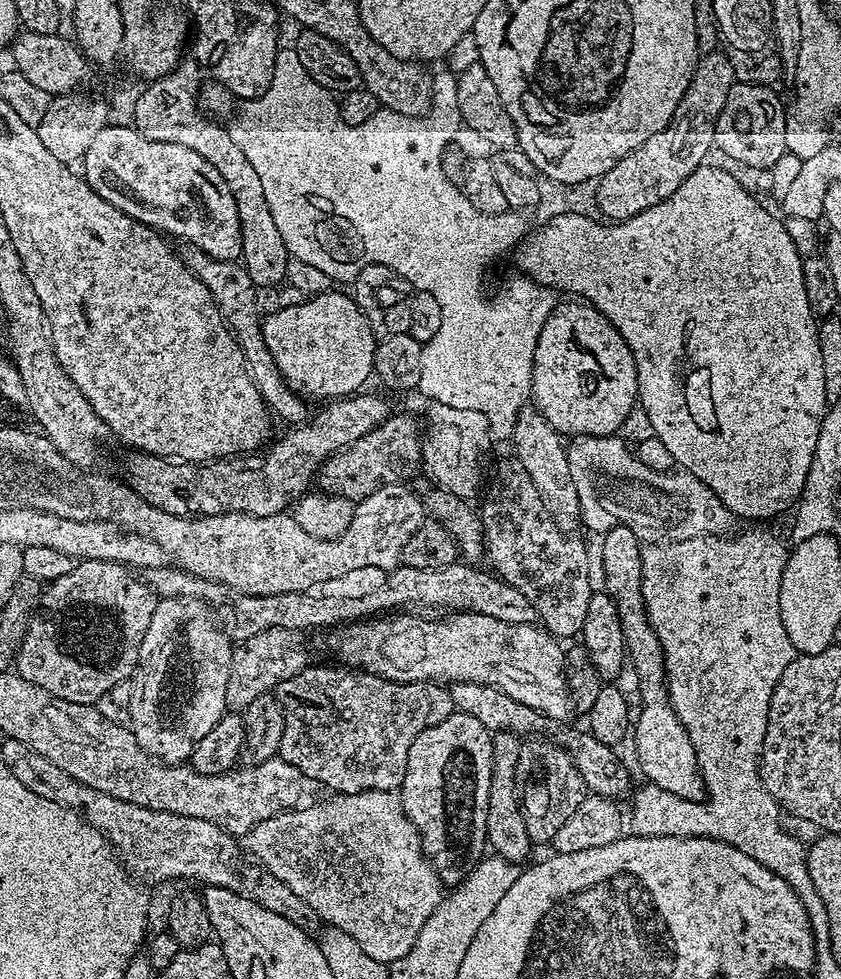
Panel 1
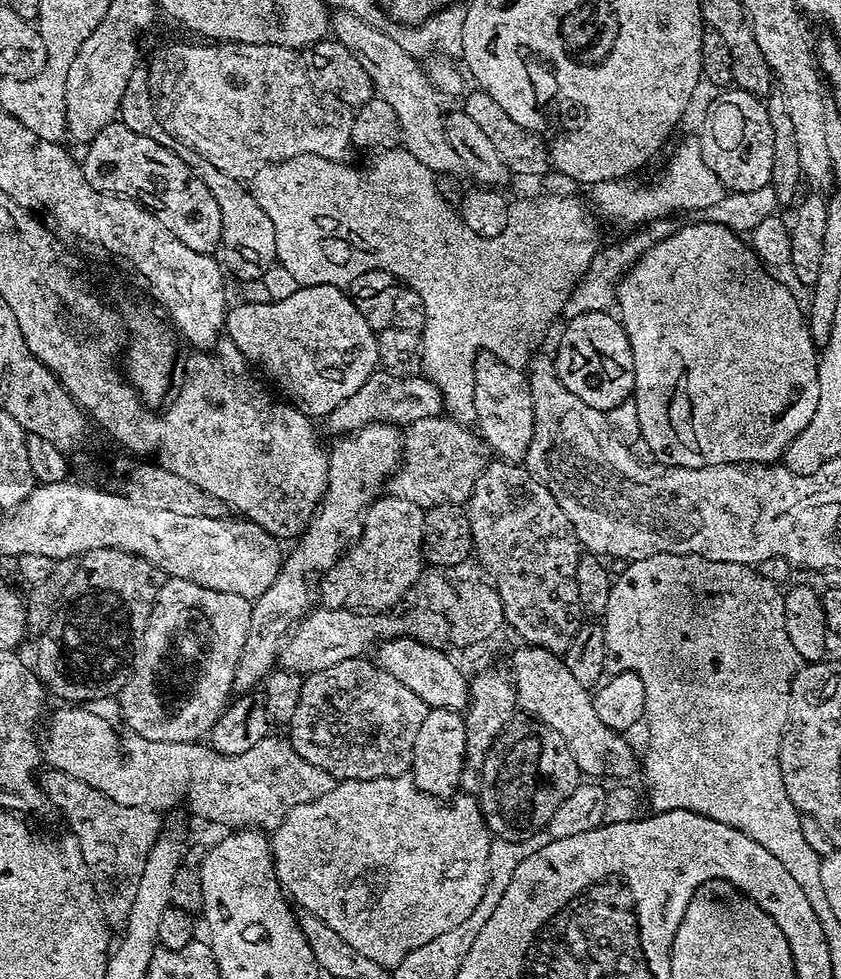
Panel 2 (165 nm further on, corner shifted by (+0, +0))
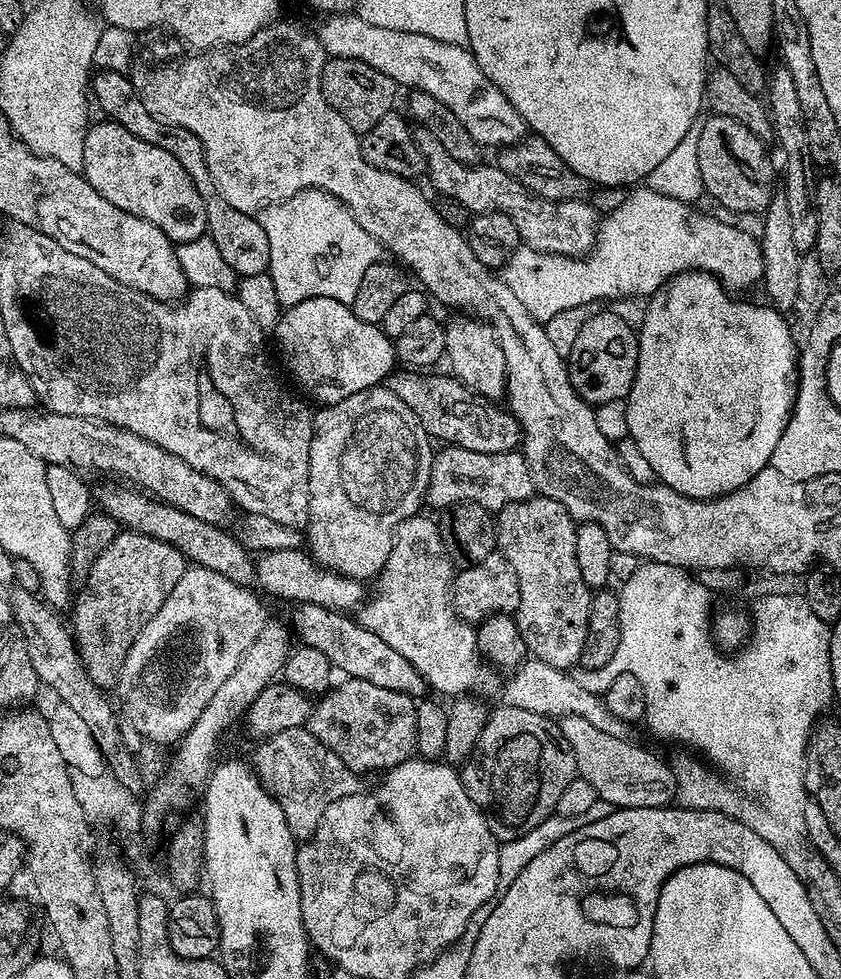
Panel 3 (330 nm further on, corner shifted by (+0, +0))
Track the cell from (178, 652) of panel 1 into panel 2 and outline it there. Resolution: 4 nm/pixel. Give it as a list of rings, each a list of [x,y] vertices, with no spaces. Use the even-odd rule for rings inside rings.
[[[165,579],[156,589],[156,601],[148,615],[148,621],[143,632],[138,637],[138,643],[132,653],[132,673],[126,686],[118,693],[120,712],[128,723],[127,731],[133,736],[141,736],[150,742],[186,742],[194,744],[203,741],[211,733],[214,722],[218,722],[220,713],[228,707],[233,695],[232,683],[234,670],[238,666],[238,658],[242,654],[242,646],[246,646],[246,634],[250,630],[252,617],[252,601],[238,598],[238,594],[222,594],[222,590],[206,590],[206,586],[194,586],[194,582],[185,580]]]

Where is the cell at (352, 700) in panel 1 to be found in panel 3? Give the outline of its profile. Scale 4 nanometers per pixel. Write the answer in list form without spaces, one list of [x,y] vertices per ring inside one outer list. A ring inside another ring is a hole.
[[[351,678],[341,681],[313,703],[306,725],[308,732],[322,746],[334,750],[350,771],[357,774],[380,774],[409,759],[416,752],[417,701],[406,694],[373,686],[371,682]]]

